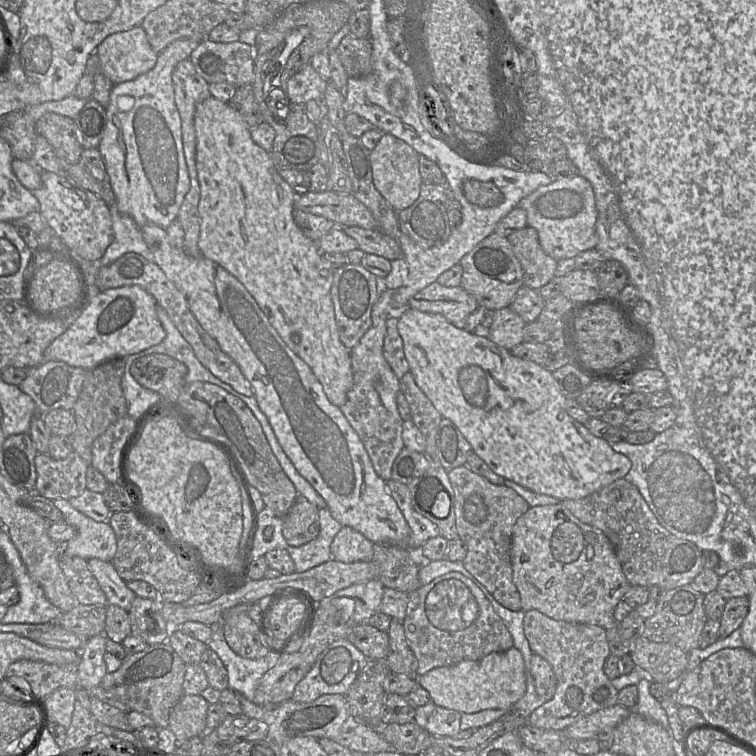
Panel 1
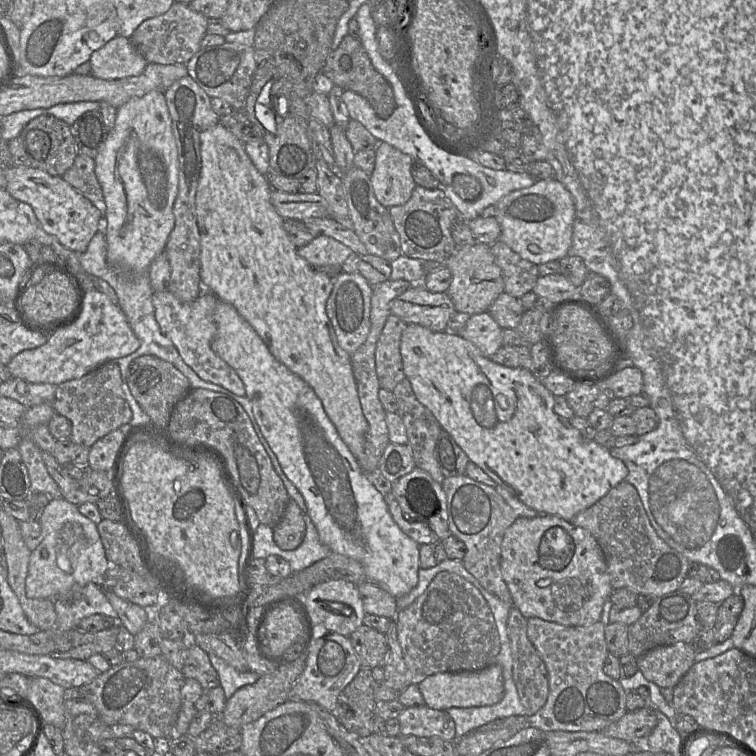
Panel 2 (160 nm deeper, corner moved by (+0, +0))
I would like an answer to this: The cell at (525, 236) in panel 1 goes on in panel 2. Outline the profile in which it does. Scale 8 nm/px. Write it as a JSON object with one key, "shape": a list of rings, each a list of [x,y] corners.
{"shape":[[[501,241],[491,245],[495,263],[501,269],[504,280],[504,292],[521,299],[525,294],[533,292],[539,278],[538,265],[529,262]]]}

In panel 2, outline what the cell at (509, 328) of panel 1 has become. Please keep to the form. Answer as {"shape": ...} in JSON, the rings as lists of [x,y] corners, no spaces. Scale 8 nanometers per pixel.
{"shape":[[[487,312],[471,315],[458,335],[473,343],[485,356],[502,346],[503,329]]]}

